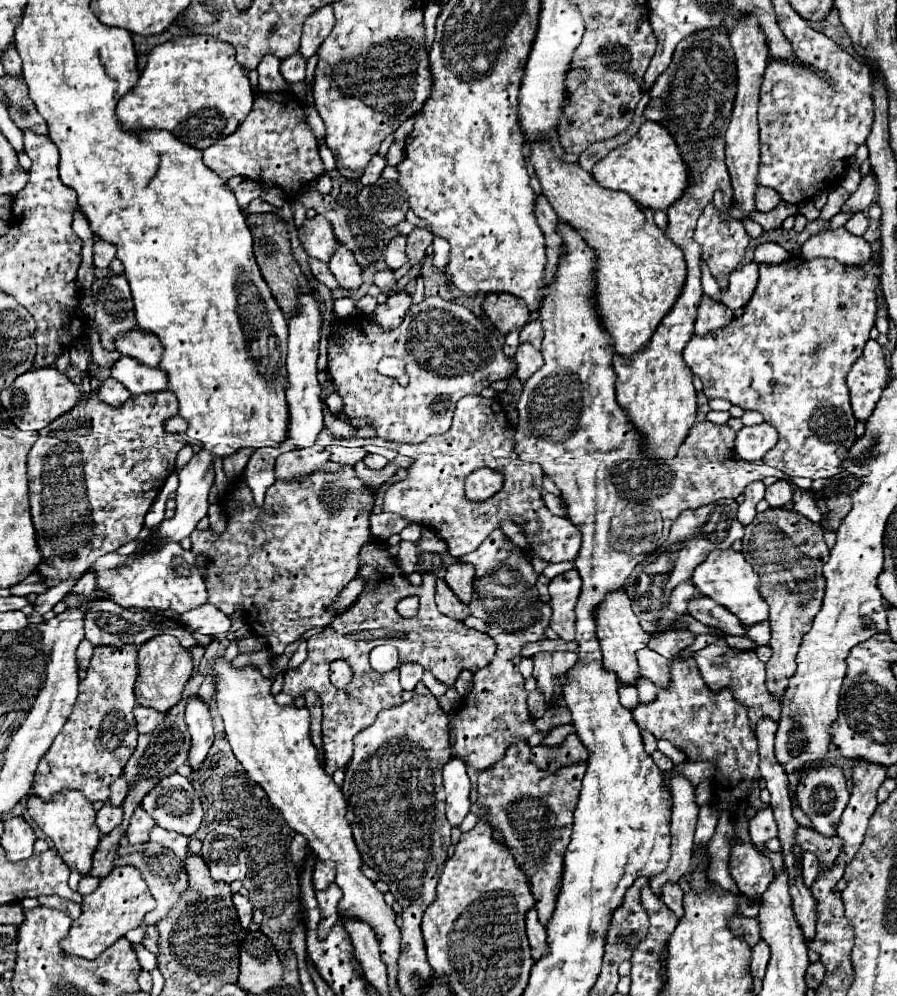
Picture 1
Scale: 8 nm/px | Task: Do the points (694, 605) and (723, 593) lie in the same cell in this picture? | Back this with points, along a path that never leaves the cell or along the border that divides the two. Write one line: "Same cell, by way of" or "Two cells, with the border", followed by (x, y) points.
Two cells, with the border (699, 593), (700, 595), (712, 598), (721, 606), (724, 606), (741, 621), (742, 625), (747, 627)

